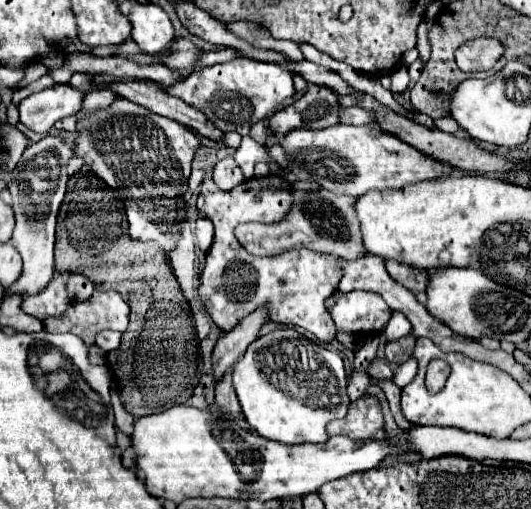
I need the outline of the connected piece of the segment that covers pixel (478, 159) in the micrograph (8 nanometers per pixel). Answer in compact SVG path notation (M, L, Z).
M361 95L361 97L359 97L359 105L361 105L361 107L365 107L367 111L373 111L373 113L375 113L377 123L379 123L379 127L381 127L383 131L397 135L399 139L403 139L405 143L413 145L415 149L419 149L419 151L423 151L423 153L427 153L427 155L433 155L435 159L443 159L443 161L451 163L453 167L459 167L459 169L465 169L465 171L477 171L477 173L481 173L481 175L485 175L485 173L499 173L499 171L515 169L515 163L513 163L513 161L489 155L485 149L477 147L477 143L475 143L473 139L459 139L459 137L447 135L447 133L443 133L443 131L439 131L439 129L429 131L427 127L417 125L417 123L409 121L407 117L401 117L401 115L393 113L391 109L383 107L383 105L381 105L381 103L377 103L371 95Z

